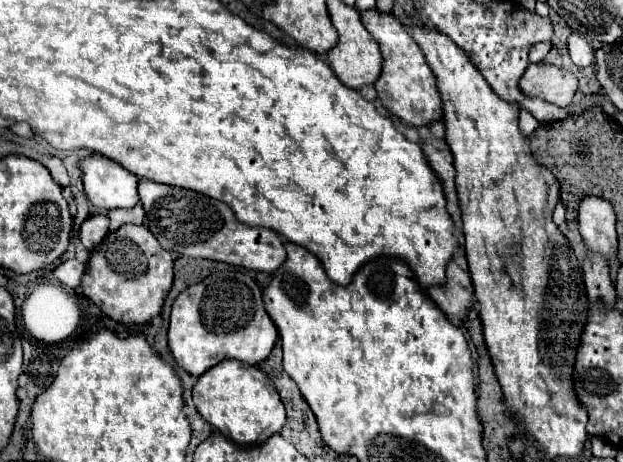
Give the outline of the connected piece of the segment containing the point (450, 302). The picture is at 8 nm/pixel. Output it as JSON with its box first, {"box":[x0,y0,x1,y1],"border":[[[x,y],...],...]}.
{"box":[426,261,474,319],"border":[[[448,261],[446,265],[446,283],[438,287],[428,287],[426,293],[450,317],[464,319],[470,307],[474,307],[472,303],[474,289],[470,275],[456,261]]]}

